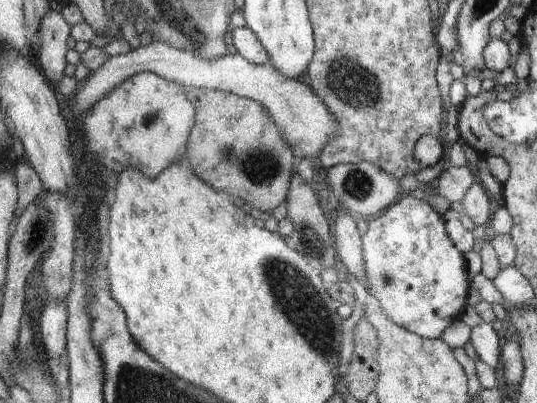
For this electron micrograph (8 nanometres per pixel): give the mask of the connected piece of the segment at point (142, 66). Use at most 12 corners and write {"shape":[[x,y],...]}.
{"shape":[[151,42],[79,84],[75,116],[135,74],[260,103],[297,157],[339,131],[308,83],[241,54]]}

